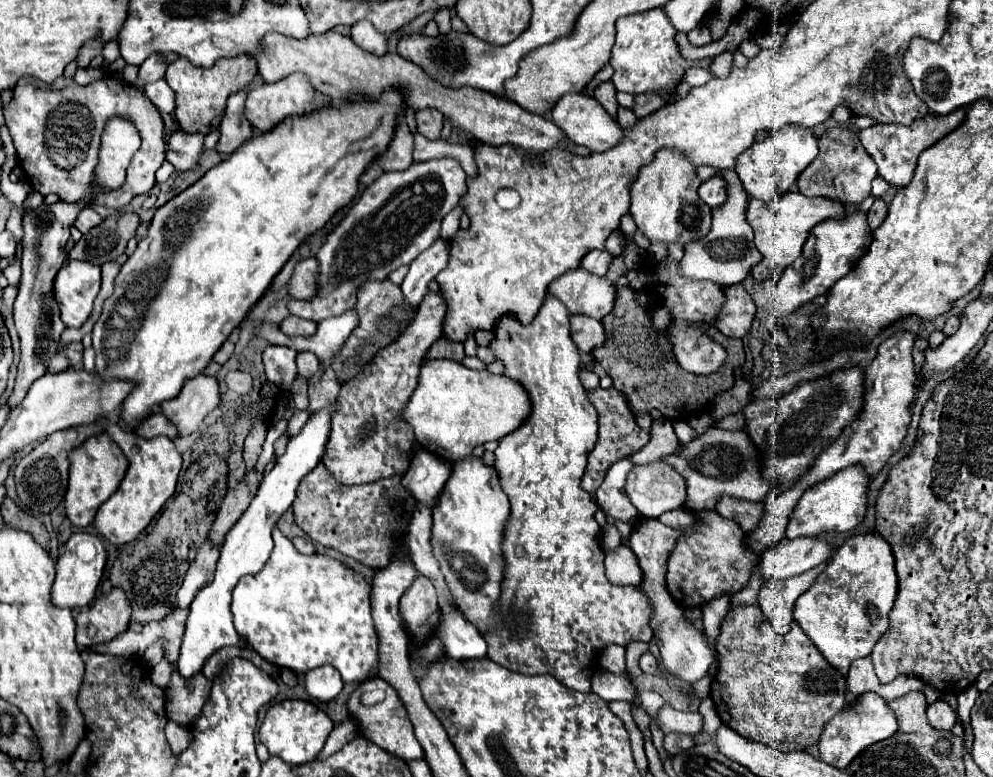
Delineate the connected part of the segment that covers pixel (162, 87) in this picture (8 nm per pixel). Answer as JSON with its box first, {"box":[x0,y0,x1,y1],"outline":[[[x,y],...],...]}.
{"box":[145,79,175,113],"outline":[[[159,79],[157,83],[149,83],[145,87],[145,95],[147,99],[161,111],[161,113],[173,113],[175,109],[175,93],[173,89],[167,85],[165,79]]]}

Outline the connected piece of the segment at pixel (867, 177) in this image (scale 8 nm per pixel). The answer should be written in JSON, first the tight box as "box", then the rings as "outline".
{"box":[797,127,877,207],"outline":[[[831,127],[819,137],[819,155],[807,167],[807,171],[799,175],[797,187],[807,197],[837,199],[849,207],[859,205],[867,195],[871,195],[871,181],[875,177],[877,177],[875,161],[859,143],[859,135],[847,127]]]}

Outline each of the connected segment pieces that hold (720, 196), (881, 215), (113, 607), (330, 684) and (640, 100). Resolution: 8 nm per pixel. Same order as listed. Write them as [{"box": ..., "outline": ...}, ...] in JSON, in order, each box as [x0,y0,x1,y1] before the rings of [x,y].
[{"box":[699,175,727,209],"outline":[[[713,175],[711,179],[701,183],[699,197],[713,209],[723,205],[727,199],[727,181],[721,175]]]},{"box":[867,199,887,229],"outline":[[[875,199],[873,207],[867,211],[867,221],[869,221],[869,227],[871,229],[877,229],[883,221],[885,221],[885,215],[887,215],[887,205],[883,199]]]},{"box":[75,589,131,647],"outline":[[[113,589],[109,595],[101,595],[85,613],[75,613],[77,645],[89,647],[107,643],[119,633],[127,631],[131,617],[131,605],[121,589]]]},{"box":[305,665,343,701],"outline":[[[321,665],[307,671],[305,683],[307,683],[307,693],[319,701],[331,701],[343,689],[341,675],[333,665]]]},{"box":[631,93,665,119],"outline":[[[647,93],[647,95],[637,95],[635,97],[635,103],[631,107],[631,111],[635,113],[637,119],[645,117],[645,115],[651,115],[653,111],[661,109],[665,105],[665,101],[659,97],[659,95],[653,95],[653,93]]]}]

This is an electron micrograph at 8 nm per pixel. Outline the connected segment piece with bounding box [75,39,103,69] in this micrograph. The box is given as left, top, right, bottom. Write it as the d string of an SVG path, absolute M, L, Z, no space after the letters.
M99 39L87 41L87 43L79 49L79 55L77 55L77 59L75 59L77 69L85 69L85 67L89 67L91 59L93 59L95 55L101 55L101 49L103 49L103 41L99 41Z

